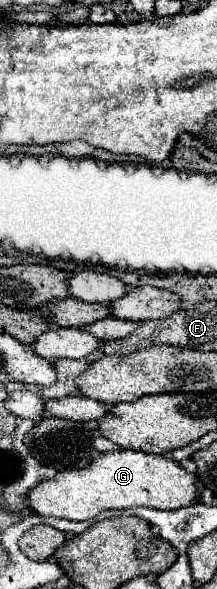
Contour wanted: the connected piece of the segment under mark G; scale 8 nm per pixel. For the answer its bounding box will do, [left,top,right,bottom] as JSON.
[30,451,196,521]

